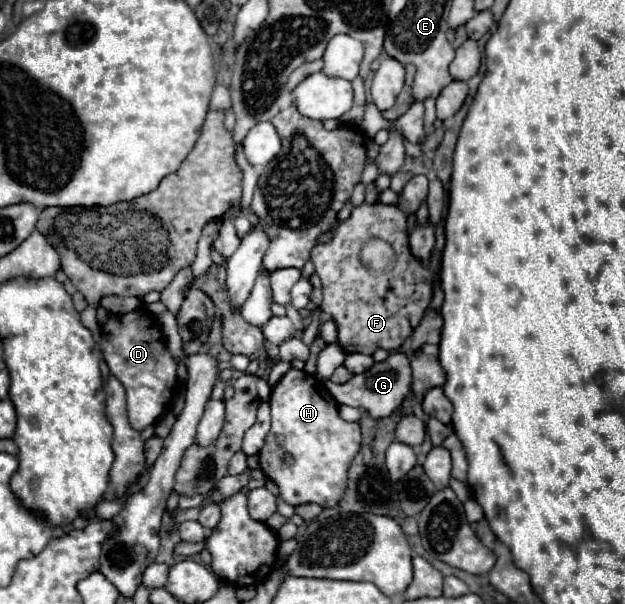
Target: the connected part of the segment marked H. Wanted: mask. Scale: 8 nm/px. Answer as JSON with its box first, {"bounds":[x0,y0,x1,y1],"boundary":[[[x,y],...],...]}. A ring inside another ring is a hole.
{"bounds":[258,367,360,509],"boundary":[[[294,367],[272,389],[270,407],[272,407],[272,429],[266,437],[266,443],[264,443],[262,451],[258,453],[260,467],[262,467],[264,475],[268,475],[278,485],[280,497],[292,507],[306,505],[306,503],[316,503],[324,509],[334,507],[338,503],[338,499],[342,497],[342,491],[346,487],[348,467],[350,467],[354,455],[360,449],[360,425],[340,419],[338,403],[326,391],[324,383],[318,381],[314,375],[310,375],[306,371],[298,371]],[[278,437],[282,437],[284,443],[278,443]],[[284,451],[294,457],[294,465],[282,463]]]}

